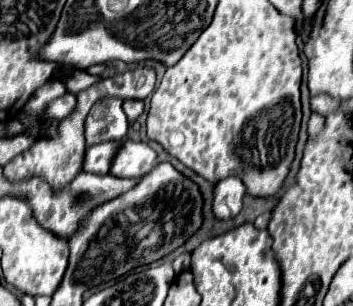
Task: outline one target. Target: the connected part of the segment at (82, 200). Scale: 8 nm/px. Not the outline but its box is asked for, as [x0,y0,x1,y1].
[27,173,137,237]

